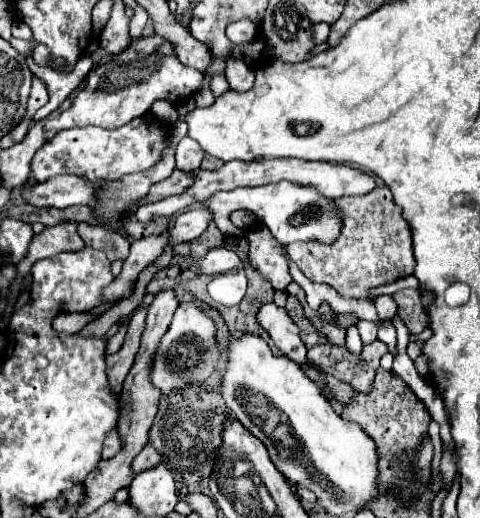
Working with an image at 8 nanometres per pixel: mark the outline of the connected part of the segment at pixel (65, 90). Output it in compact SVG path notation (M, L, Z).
M82 54L74 68L70 72L58 72L58 70L42 70L32 57L26 56L26 62L31 72L34 72L48 88L49 101L34 114L34 120L42 120L56 110L86 78L90 72L90 54Z

